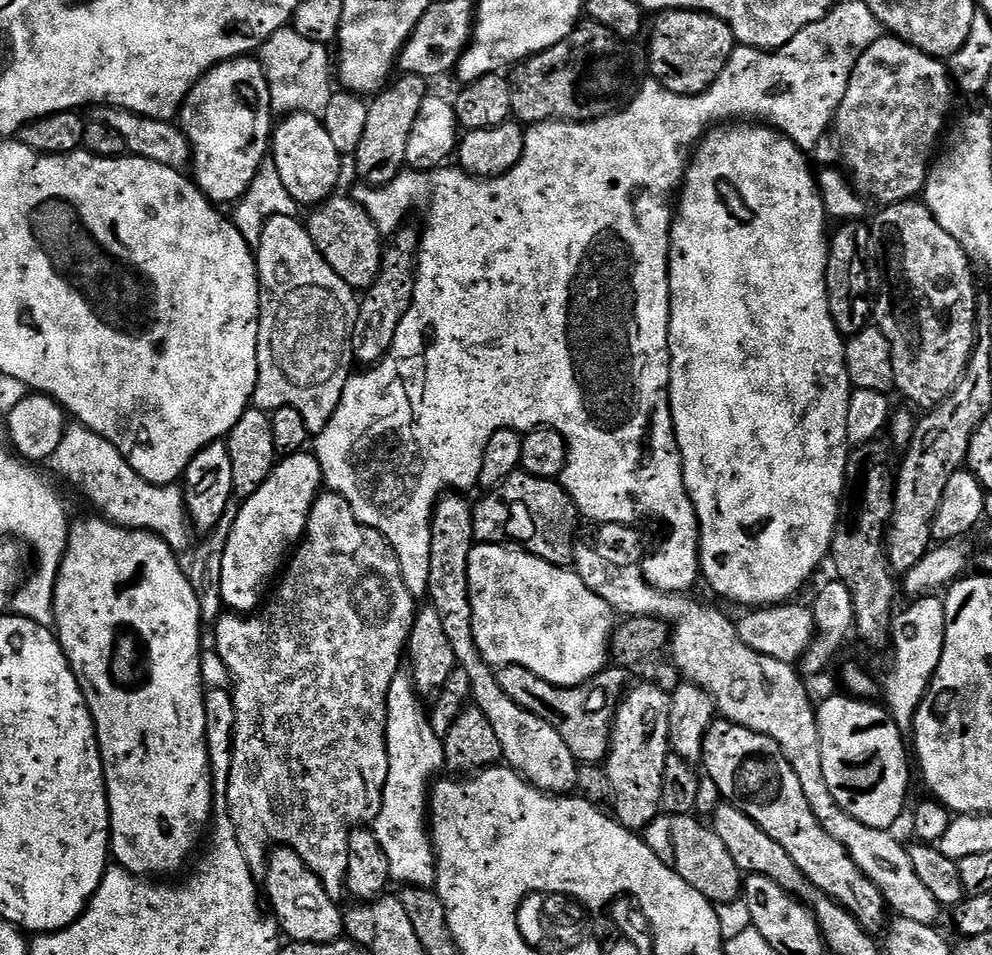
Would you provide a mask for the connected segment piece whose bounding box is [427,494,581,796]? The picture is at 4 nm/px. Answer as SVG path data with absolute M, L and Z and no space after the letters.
M445 494L436 502L432 512L430 530L430 582L427 599L434 610L438 610L438 618L442 618L442 626L446 629L446 638L450 638L450 646L456 655L457 665L466 670L472 686L472 700L475 707L486 714L490 726L494 726L494 734L498 734L498 746L502 746L502 760L507 767L519 772L529 784L551 792L554 796L563 796L577 791L581 765L576 756L566 746L566 738L550 726L538 714L530 714L502 686L498 686L497 669L482 658L482 650L478 650L478 642L474 638L474 614L470 598L470 550L476 543L474 538L473 505L468 504L469 497L464 494Z

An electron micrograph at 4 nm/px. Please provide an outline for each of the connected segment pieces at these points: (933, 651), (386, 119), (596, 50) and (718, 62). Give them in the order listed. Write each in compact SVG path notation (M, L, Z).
M939 595L922 596L911 601L904 613L892 622L891 647L896 647L892 656L892 669L882 680L882 692L888 695L886 707L900 729L907 724L907 716L916 718L916 712L928 692L932 675L938 670L944 645L944 601Z
M404 74L399 78L401 80L393 79L387 87L371 97L366 131L354 153L356 172L369 188L380 188L394 182L394 178L398 178L398 174L405 171L408 162L406 145L410 142L410 130L414 130L418 110L422 110L422 102L430 95L429 81L425 77Z
M587 18L569 36L554 47L527 60L517 63L510 72L510 102L513 117L525 126L541 124L547 120L597 120L611 116L613 112L625 107L634 95L632 75L636 72L636 60L627 43L621 42L608 28Z
M673 10L662 12L655 17L652 24L652 41L648 44L648 64L652 67L651 79L657 80L666 90L683 96L697 96L722 74L730 54L737 48L736 35L730 30L726 21L711 16L708 12L690 12Z

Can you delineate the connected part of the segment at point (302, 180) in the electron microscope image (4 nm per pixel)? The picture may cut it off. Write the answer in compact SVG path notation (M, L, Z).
M293 112L281 120L284 121L281 124L279 121L275 125L270 141L271 167L278 174L278 178L282 178L282 186L286 186L286 190L297 205L323 205L324 201L339 189L336 187L340 184L340 163L342 163L340 152L335 149L330 134L326 134L326 126L320 116L311 116L309 112Z

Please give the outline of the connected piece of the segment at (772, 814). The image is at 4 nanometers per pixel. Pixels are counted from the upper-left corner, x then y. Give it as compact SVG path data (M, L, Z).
M717 718L712 721L710 730L706 730L703 764L706 776L708 771L713 786L724 795L721 797L738 806L742 814L754 818L754 822L758 822L758 826L762 826L762 830L766 830L766 834L794 858L794 866L802 870L811 884L854 914L867 932L880 934L885 931L890 916L883 894L858 868L854 858L850 858L846 846L842 846L838 838L832 838L822 822L814 818L814 810L810 810L810 802L806 802L806 794L802 794L802 782L798 782L794 766L786 762L774 738L758 734L732 720Z

